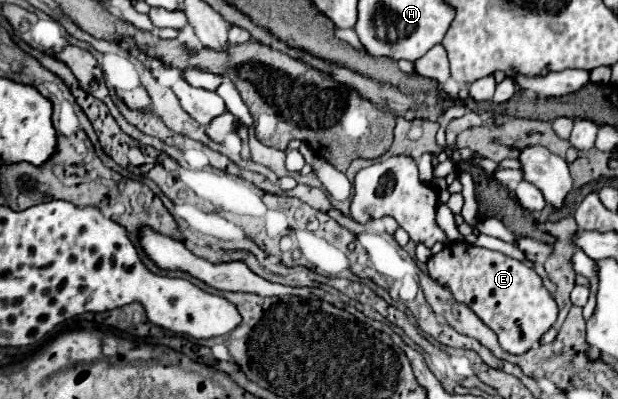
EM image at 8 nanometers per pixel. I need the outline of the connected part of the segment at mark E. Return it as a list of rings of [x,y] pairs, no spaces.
[[[458,241],[448,243],[440,253],[432,255],[426,265],[428,275],[446,285],[456,301],[466,303],[482,323],[496,333],[500,347],[508,353],[526,353],[558,317],[558,305],[542,285],[536,271],[504,253]]]

